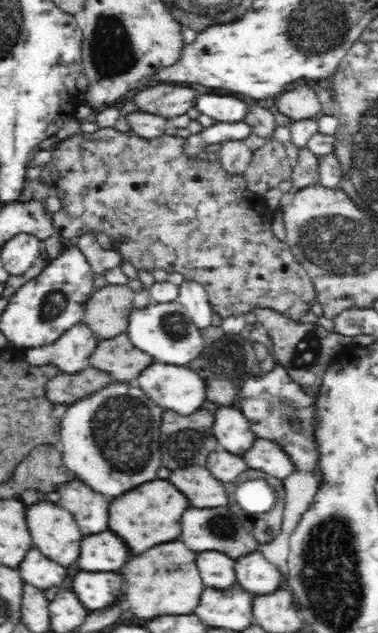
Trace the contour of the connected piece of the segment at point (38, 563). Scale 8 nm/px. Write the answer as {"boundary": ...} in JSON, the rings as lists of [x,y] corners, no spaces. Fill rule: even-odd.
{"boundary":[[[40,550],[28,552],[24,564],[20,564],[20,570],[22,570],[24,580],[40,590],[60,586],[66,580],[66,570],[54,564],[52,560],[48,560],[46,556],[42,556]]]}

